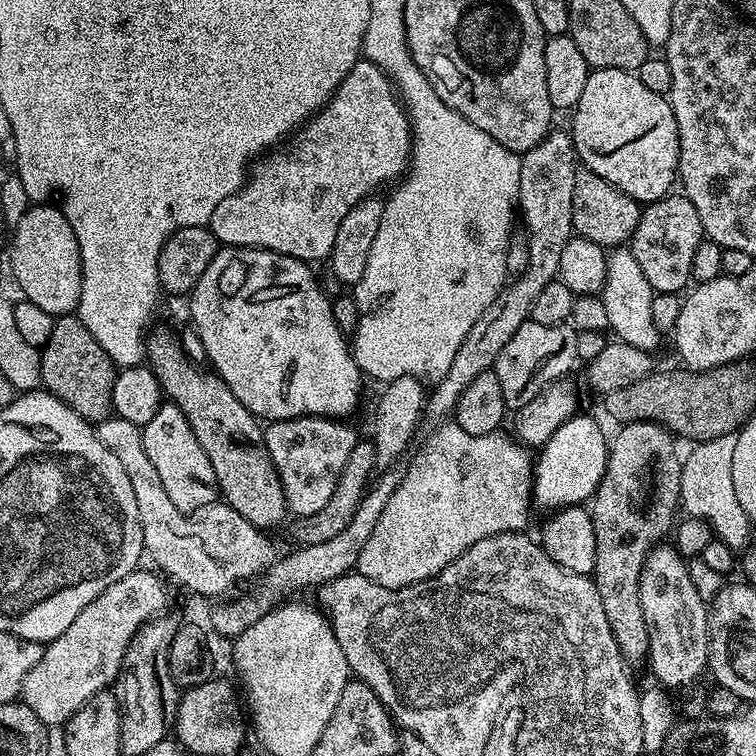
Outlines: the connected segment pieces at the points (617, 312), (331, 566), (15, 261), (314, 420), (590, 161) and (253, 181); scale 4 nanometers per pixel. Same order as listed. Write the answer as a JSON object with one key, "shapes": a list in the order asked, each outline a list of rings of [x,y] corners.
{"shapes":[[[[617,246],[607,253],[607,257],[602,299],[611,335],[621,344],[638,346],[638,350],[655,353],[662,334],[654,326],[654,310],[650,307],[654,293],[650,282],[646,282],[646,274],[642,274],[642,266],[638,266],[638,258],[634,258],[631,247]]],[[[384,470],[379,475],[380,477],[377,480],[375,477],[367,487],[364,497],[360,499],[360,504],[356,507],[356,518],[350,522],[350,526],[346,526],[346,530],[342,530],[342,534],[330,538],[330,542],[293,547],[294,550],[289,556],[281,555],[273,560],[272,567],[255,585],[257,586],[256,596],[244,596],[241,600],[228,598],[217,603],[220,605],[212,612],[213,630],[220,636],[228,636],[227,638],[238,637],[242,634],[242,630],[254,626],[254,622],[258,622],[262,614],[277,607],[278,602],[287,597],[284,596],[287,592],[296,592],[299,588],[308,588],[312,585],[315,587],[328,584],[334,578],[353,571],[362,554],[362,546],[366,546],[367,539],[374,532],[374,526],[378,524],[378,518],[382,518],[382,510],[386,510],[386,502],[390,502],[390,494],[394,494],[394,490],[400,485],[401,473],[399,471]]],[[[36,204],[29,207],[26,214],[22,214],[22,222],[18,222],[18,226],[11,229],[12,236],[12,276],[16,279],[16,284],[21,288],[23,299],[29,300],[35,306],[41,307],[42,310],[48,312],[53,317],[67,316],[77,311],[80,302],[80,287],[82,286],[82,274],[80,273],[80,251],[78,250],[78,242],[74,238],[74,230],[70,230],[70,222],[66,222],[66,218],[61,214],[55,206],[51,204]]],[[[299,416],[289,420],[273,420],[264,428],[264,441],[282,482],[289,513],[317,512],[322,510],[322,506],[326,506],[326,502],[330,502],[330,494],[334,494],[334,486],[338,486],[338,478],[346,466],[346,458],[350,458],[350,450],[354,450],[357,439],[358,433],[348,422],[330,416]]],[[[617,66],[615,68],[597,68],[589,71],[586,78],[586,87],[582,89],[582,98],[578,98],[575,108],[571,109],[570,112],[570,116],[572,116],[570,135],[576,147],[579,163],[587,171],[598,174],[598,178],[606,178],[606,182],[610,182],[618,190],[630,194],[630,198],[634,198],[635,200],[641,202],[660,200],[663,196],[669,195],[673,191],[674,185],[678,180],[678,169],[680,166],[680,139],[678,138],[676,119],[672,113],[672,105],[669,104],[667,96],[659,96],[658,94],[654,94],[654,90],[649,90],[647,86],[642,86],[642,82],[636,76],[635,71],[629,70],[629,72],[623,72],[622,68]]],[[[363,58],[356,61],[354,67],[346,74],[346,78],[342,78],[339,88],[336,89],[336,92],[328,100],[328,103],[295,133],[295,140],[296,145],[289,152],[272,150],[267,154],[261,155],[251,165],[244,185],[234,194],[222,198],[218,209],[218,221],[220,220],[218,240],[221,245],[238,248],[265,248],[271,252],[286,254],[290,258],[298,258],[305,262],[313,262],[312,260],[327,261],[332,255],[334,237],[338,234],[338,225],[342,223],[342,218],[346,218],[348,211],[356,204],[359,204],[360,201],[367,200],[373,194],[376,194],[376,191],[383,184],[389,183],[388,185],[391,185],[393,182],[399,181],[408,167],[408,162],[412,154],[412,126],[408,122],[408,113],[404,111],[403,103],[392,80],[377,64]]]]}

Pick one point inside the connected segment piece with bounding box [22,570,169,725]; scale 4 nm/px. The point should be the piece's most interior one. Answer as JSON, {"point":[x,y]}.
{"point":[78,665]}

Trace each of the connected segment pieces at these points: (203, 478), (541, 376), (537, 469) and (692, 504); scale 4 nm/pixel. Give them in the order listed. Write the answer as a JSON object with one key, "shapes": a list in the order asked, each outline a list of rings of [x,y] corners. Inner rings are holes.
{"shapes":[[[[171,402],[161,403],[158,414],[150,418],[142,426],[146,455],[158,470],[158,478],[162,478],[162,486],[166,486],[166,494],[170,494],[170,502],[178,506],[178,510],[194,513],[217,503],[218,489],[214,478],[214,466],[210,466],[210,458],[206,458],[206,450],[198,446],[198,438],[194,438],[194,430],[190,430],[190,422],[186,422],[186,414],[178,410]]],[[[529,319],[527,324],[518,326],[514,338],[502,346],[502,354],[498,354],[494,365],[498,386],[502,386],[505,409],[515,410],[526,406],[526,402],[530,402],[530,398],[537,396],[547,384],[565,379],[569,375],[568,371],[577,367],[576,333],[576,329],[567,323],[542,326]]],[[[571,416],[539,449],[534,460],[532,499],[535,507],[559,510],[574,508],[591,501],[604,477],[608,461],[609,437],[592,416]]],[[[736,433],[722,435],[695,443],[688,456],[681,461],[679,492],[681,509],[688,516],[698,517],[706,521],[717,539],[720,539],[733,551],[741,551],[749,545],[752,521],[734,491],[733,466],[734,451],[737,446]]]]}

